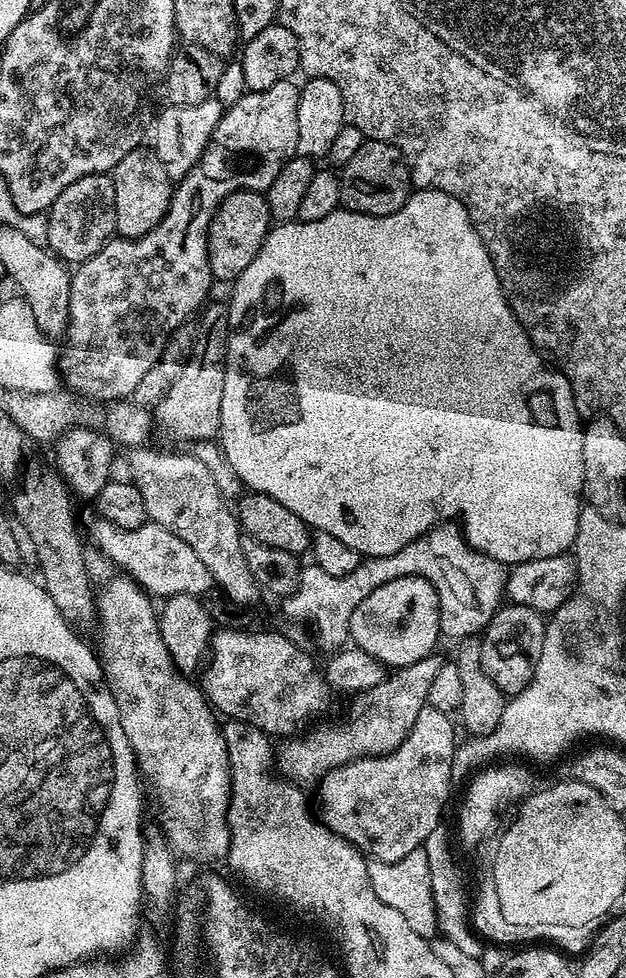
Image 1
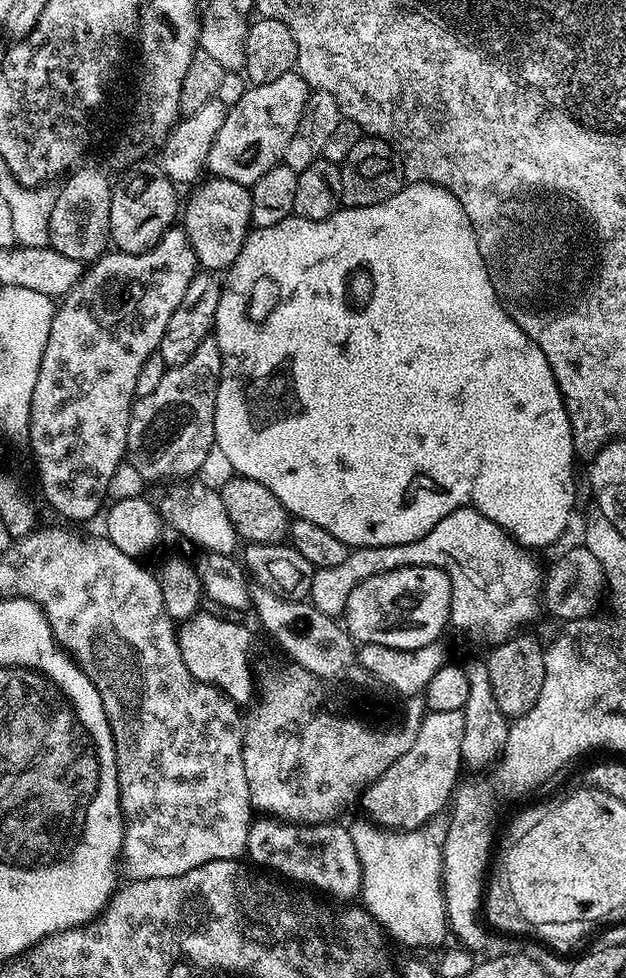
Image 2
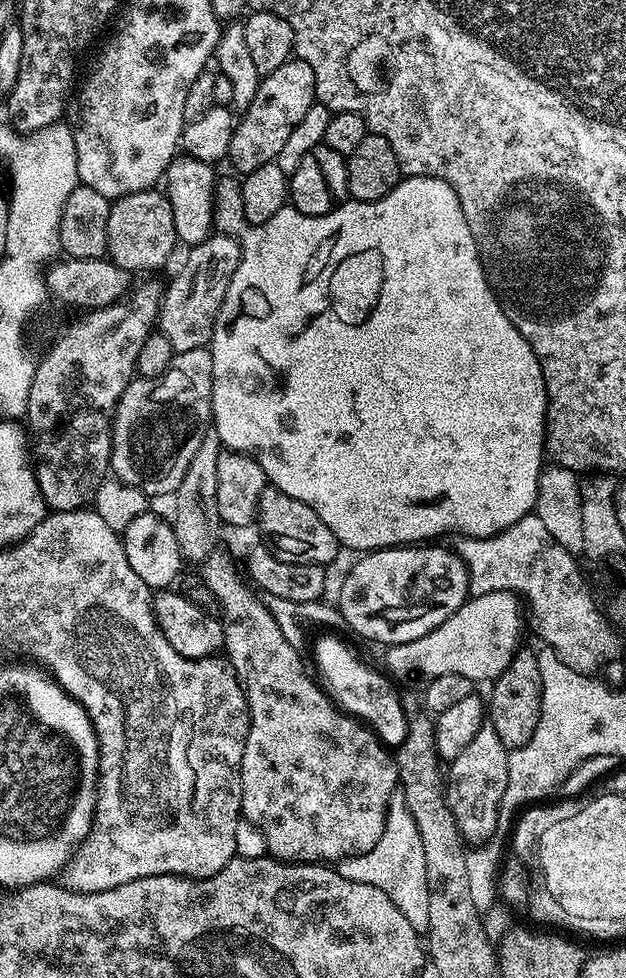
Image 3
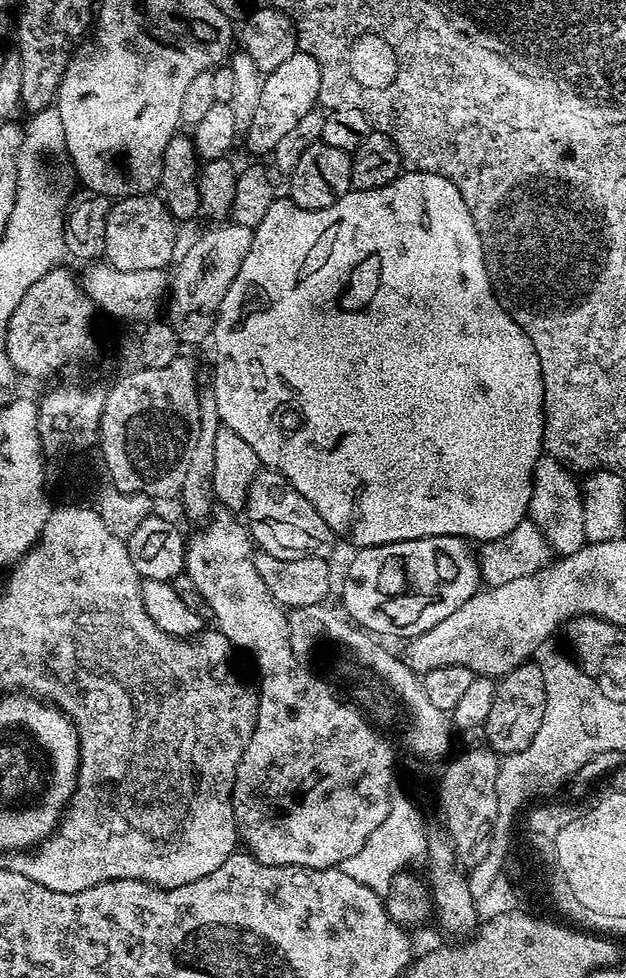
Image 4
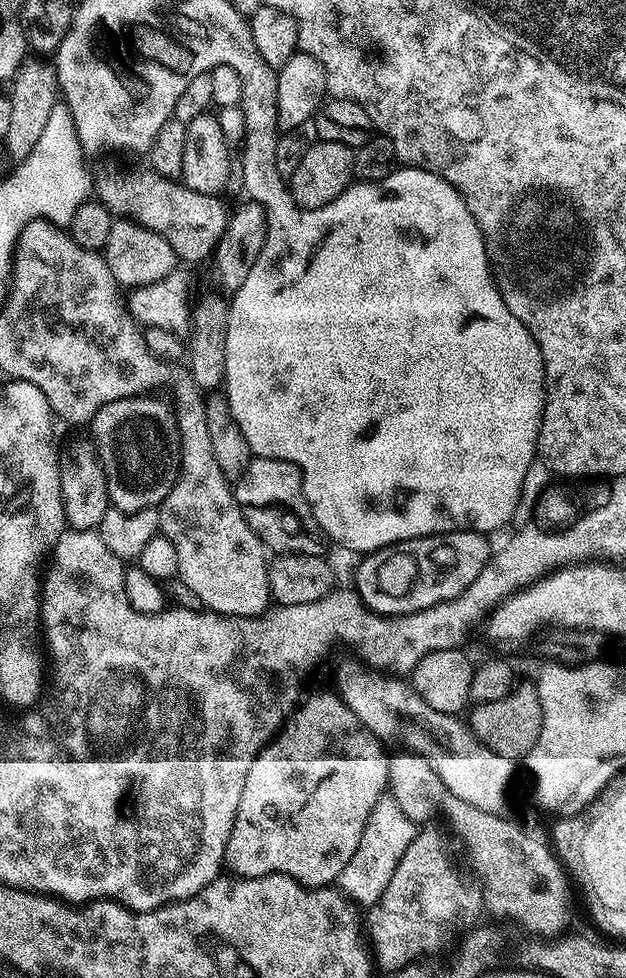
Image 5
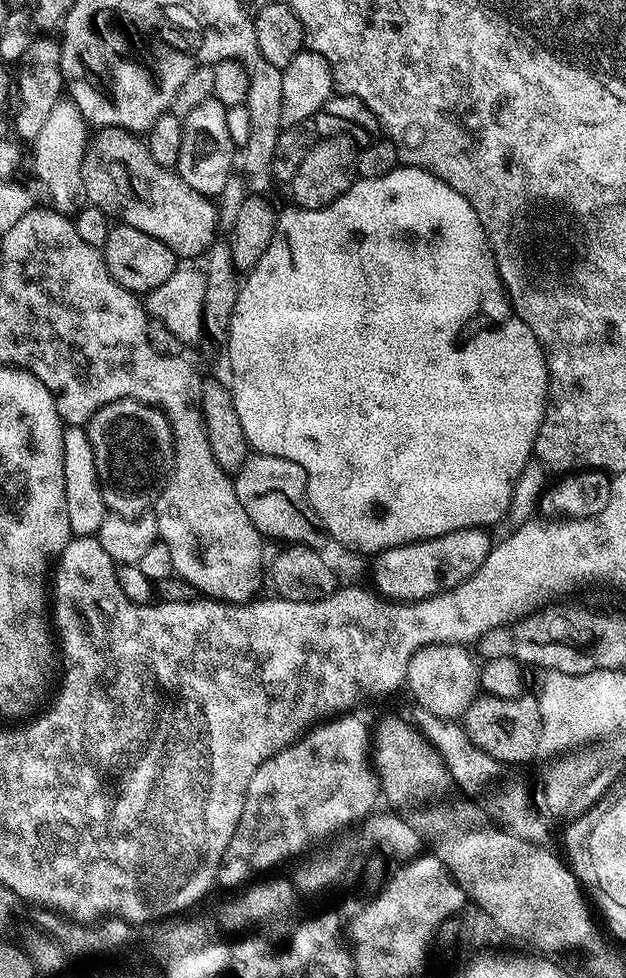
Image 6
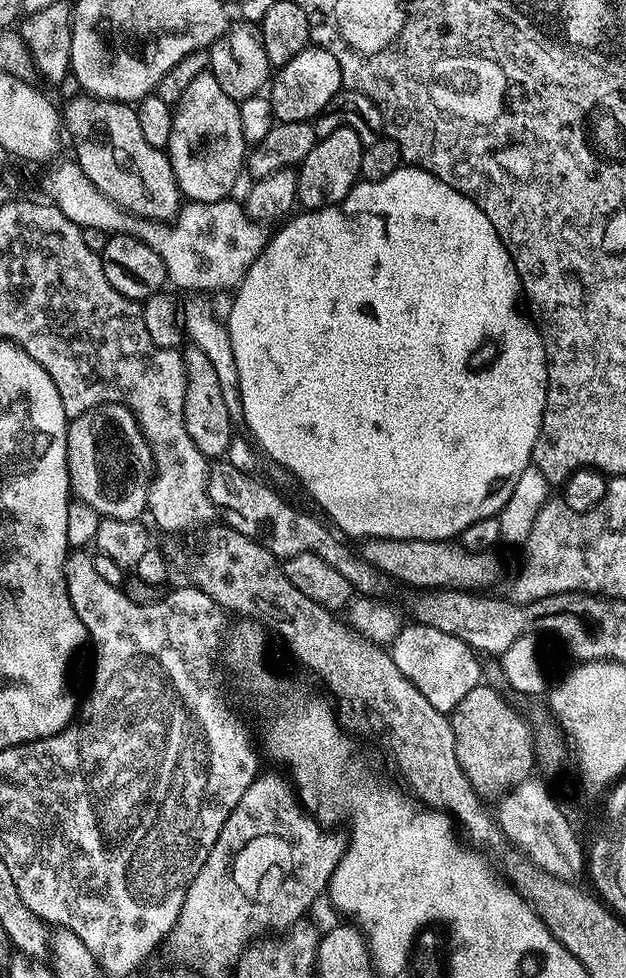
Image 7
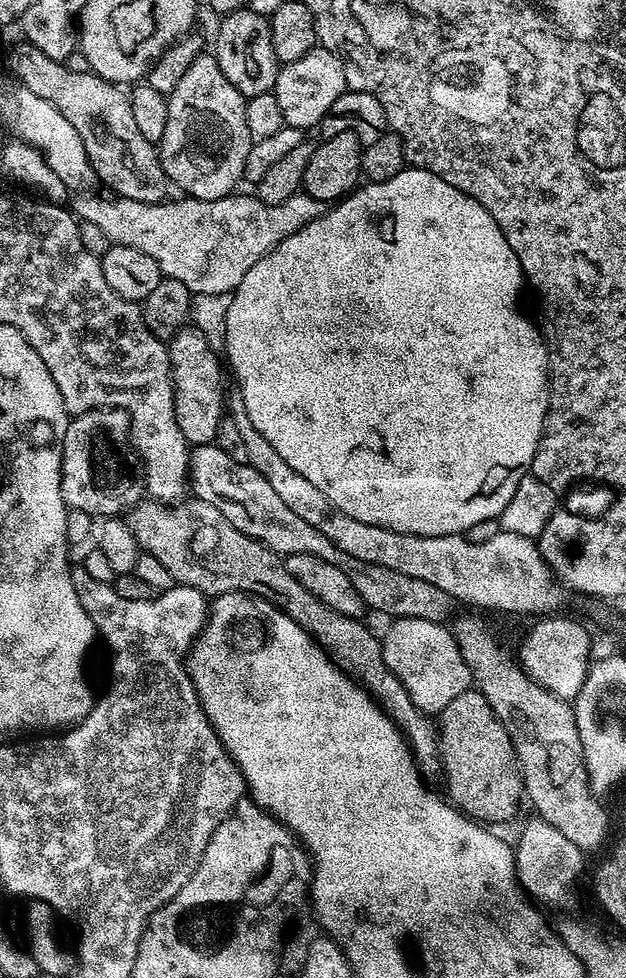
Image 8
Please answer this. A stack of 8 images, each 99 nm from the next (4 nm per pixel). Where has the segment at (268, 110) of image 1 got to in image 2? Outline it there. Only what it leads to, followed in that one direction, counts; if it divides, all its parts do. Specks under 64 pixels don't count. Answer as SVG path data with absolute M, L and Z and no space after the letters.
M295 70L274 78L274 82L251 85L239 102L229 107L226 122L222 122L218 138L214 138L207 171L227 180L236 176L233 181L245 186L262 178L266 170L283 161L286 146L294 138L294 130L298 130L302 110L308 105L309 91L308 84Z

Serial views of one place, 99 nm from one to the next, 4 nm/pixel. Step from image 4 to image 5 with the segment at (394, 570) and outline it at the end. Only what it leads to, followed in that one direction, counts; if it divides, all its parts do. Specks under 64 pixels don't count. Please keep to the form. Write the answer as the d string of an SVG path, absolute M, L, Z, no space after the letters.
M437 532L435 536L419 536L413 540L403 540L391 544L389 548L380 548L376 552L367 553L364 560L356 568L356 584L354 591L360 596L361 603L369 611L379 615L392 617L402 616L409 612L424 612L430 606L438 606L447 600L453 600L462 594L482 574L488 565L490 547L489 537L478 532Z

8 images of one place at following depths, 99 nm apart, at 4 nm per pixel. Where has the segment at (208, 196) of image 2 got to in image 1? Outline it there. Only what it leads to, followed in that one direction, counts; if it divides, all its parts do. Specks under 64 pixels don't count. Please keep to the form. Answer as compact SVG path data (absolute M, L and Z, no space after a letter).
M237 191L226 197L208 224L208 265L217 281L234 282L250 266L270 231L268 203L259 191Z

